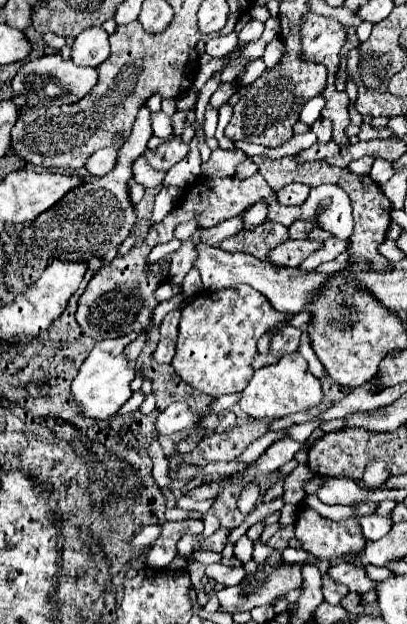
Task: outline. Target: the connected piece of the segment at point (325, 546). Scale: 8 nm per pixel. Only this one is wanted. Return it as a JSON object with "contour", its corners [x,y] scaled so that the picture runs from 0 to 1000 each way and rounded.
{"contour":[[[742,813],[727,835],[727,864],[752,883],[801,899],[830,899],[830,893],[889,886],[899,864],[875,829],[845,835],[816,835],[791,829],[767,813]]]}

